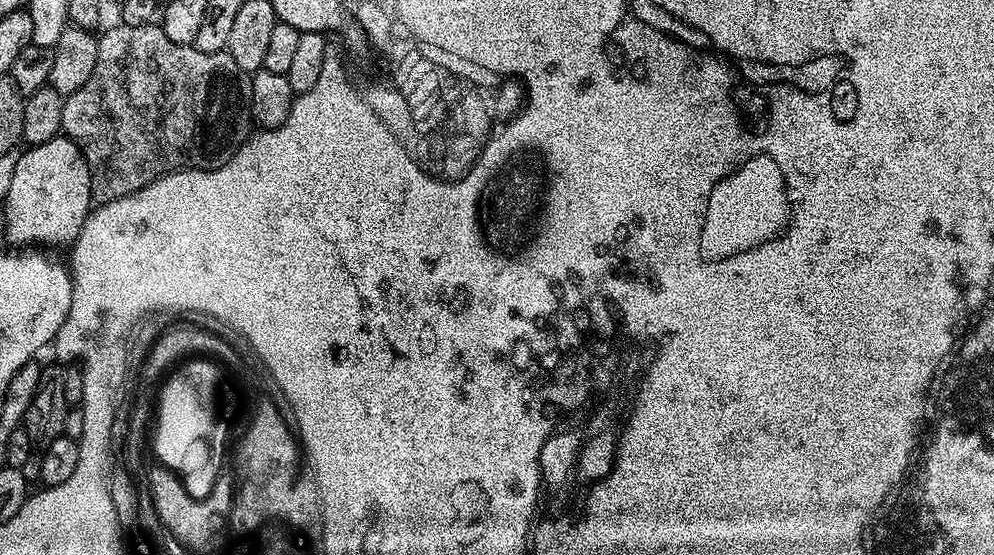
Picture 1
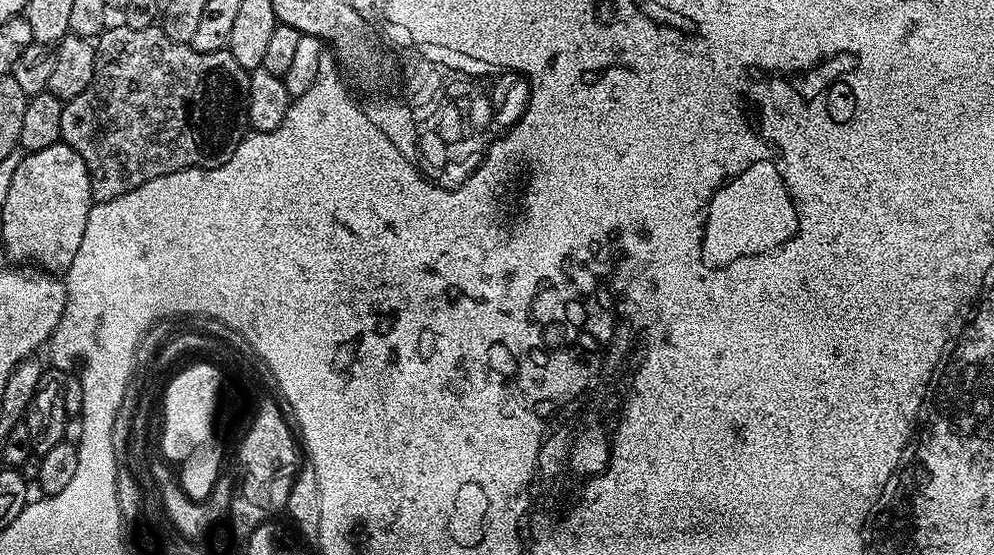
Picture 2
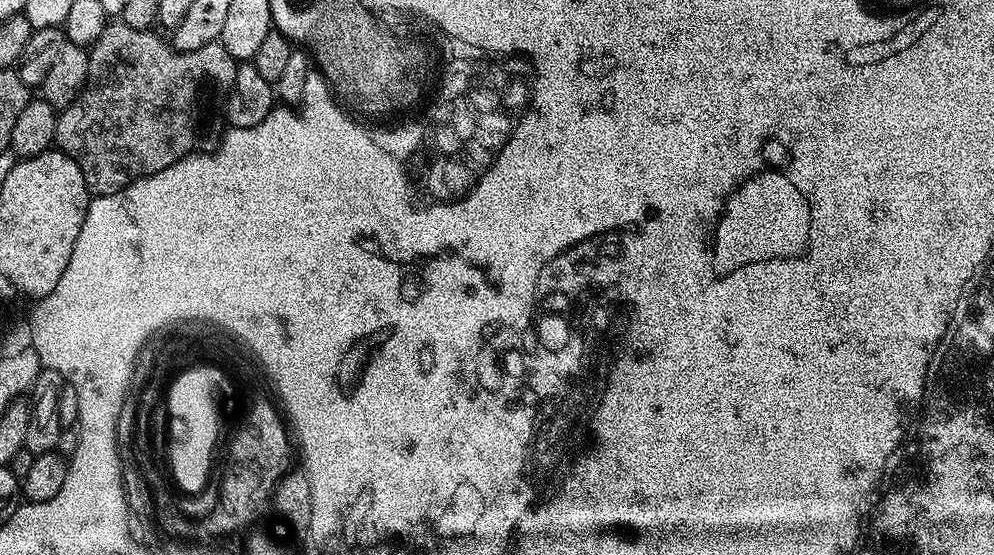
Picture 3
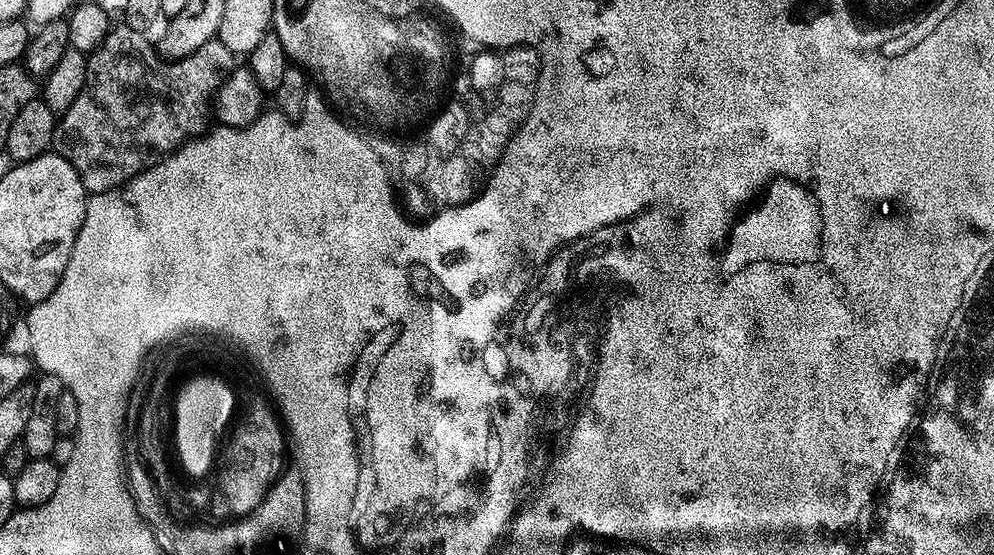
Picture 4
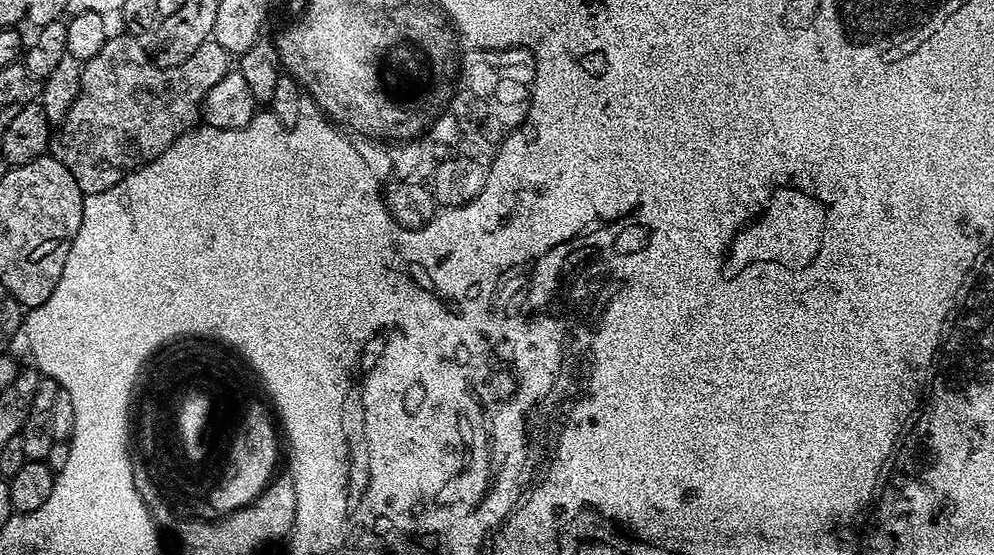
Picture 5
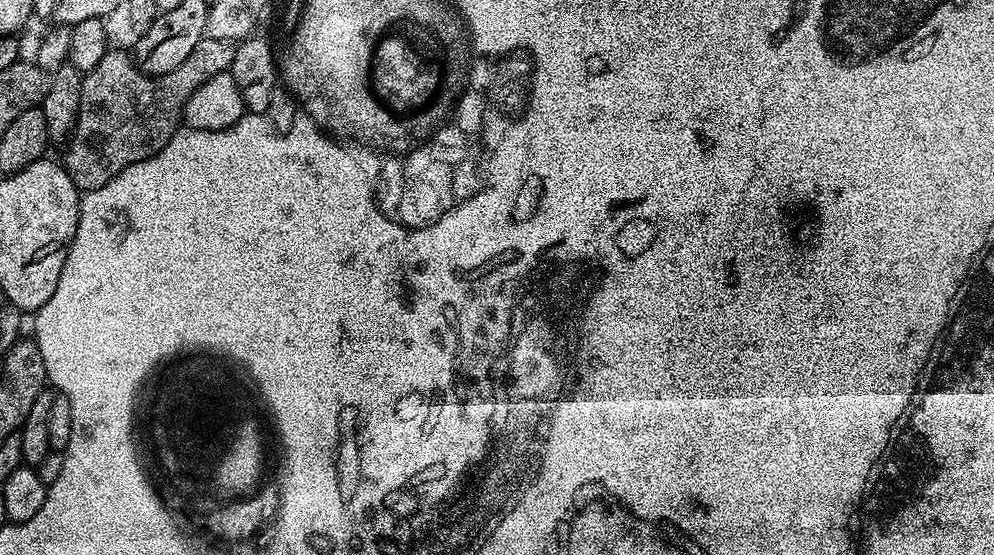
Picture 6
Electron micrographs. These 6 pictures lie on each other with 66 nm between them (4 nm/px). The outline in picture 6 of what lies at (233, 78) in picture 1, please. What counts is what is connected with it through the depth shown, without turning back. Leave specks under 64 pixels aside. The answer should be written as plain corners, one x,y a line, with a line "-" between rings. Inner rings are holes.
205,36
198,42
198,46
194,46
194,50
190,50
190,58
186,58
186,62
178,66
178,70
170,70
170,74
161,76
148,76
140,71
131,55
109,50
102,58
102,62
94,66
94,70
83,73
82,76
82,94
76,127
72,130
72,135
66,144
68,149
62,157
64,169
70,174
74,186
80,189
81,193
98,190
106,186
110,178
122,174
126,166
134,166
134,162
142,162
158,150
162,150
166,142
170,142
170,138
181,127
182,109
184,103
190,98
190,94
194,94
194,90
198,90
202,82
210,82
214,74
229,71
234,62
235,53
235,47
229,41
215,40

